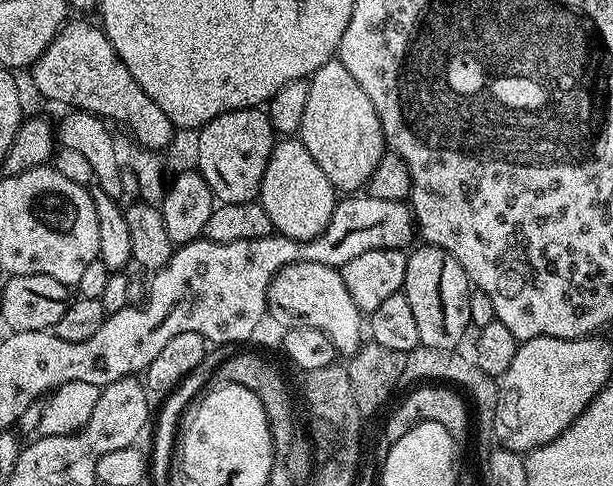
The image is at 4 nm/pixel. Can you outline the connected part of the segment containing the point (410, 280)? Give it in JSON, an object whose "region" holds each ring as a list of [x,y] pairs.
{"region":[[[419,245],[415,252],[408,254],[402,292],[409,297],[422,346],[446,351],[460,346],[463,334],[471,327],[469,297],[472,290],[465,269],[461,269],[457,257],[445,253],[445,249]]]}

